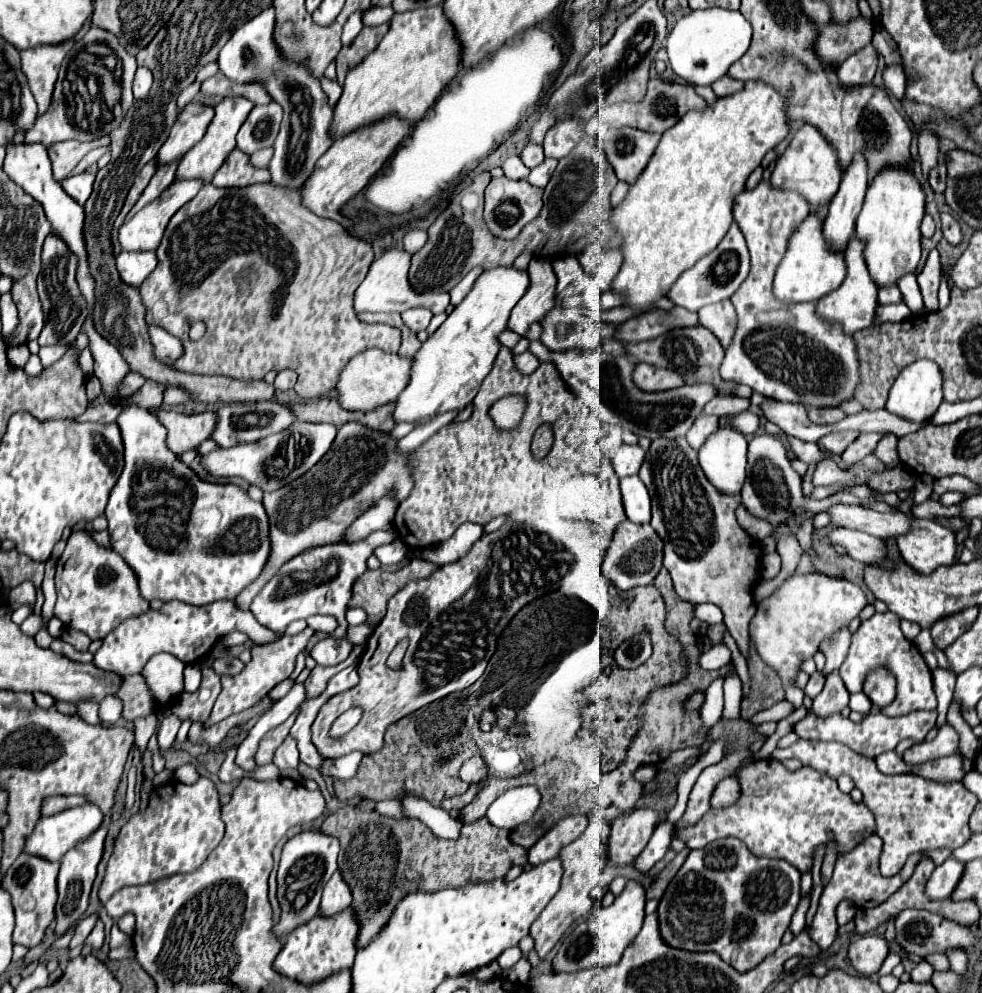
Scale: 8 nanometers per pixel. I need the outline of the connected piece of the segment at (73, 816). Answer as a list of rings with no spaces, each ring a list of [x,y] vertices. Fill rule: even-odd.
[[[85,804],[85,806],[63,810],[63,812],[53,814],[53,816],[45,816],[35,826],[33,836],[27,838],[25,852],[37,854],[37,856],[41,856],[45,860],[53,860],[53,862],[61,860],[77,842],[87,840],[101,824],[103,824],[103,812],[95,804]]]

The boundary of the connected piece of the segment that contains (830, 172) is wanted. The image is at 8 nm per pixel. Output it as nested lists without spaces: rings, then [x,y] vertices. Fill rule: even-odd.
[[[805,124],[795,134],[789,148],[777,160],[777,166],[771,174],[771,186],[775,190],[797,192],[799,196],[803,196],[807,200],[807,204],[811,208],[819,208],[819,206],[827,206],[831,202],[831,198],[837,194],[841,174],[843,174],[843,170],[837,164],[833,146],[827,144],[827,140],[819,134],[819,130],[815,126]]]

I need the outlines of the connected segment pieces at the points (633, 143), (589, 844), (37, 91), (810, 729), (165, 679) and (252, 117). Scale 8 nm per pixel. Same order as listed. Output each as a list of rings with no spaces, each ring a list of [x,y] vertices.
[[[629,126],[615,130],[615,136],[607,138],[605,154],[609,164],[615,168],[617,178],[633,184],[635,178],[641,174],[641,170],[647,166],[649,158],[653,156],[659,138],[661,134]]]
[[[591,816],[587,830],[577,840],[573,840],[561,850],[559,858],[563,860],[563,868],[565,868],[561,888],[553,896],[553,900],[547,904],[547,908],[539,914],[539,918],[531,924],[531,932],[529,932],[535,938],[535,950],[541,958],[549,954],[549,950],[557,944],[557,940],[575,920],[579,920],[583,914],[591,910],[593,900],[589,892],[599,884],[599,876],[605,869],[609,830],[611,830],[609,822],[603,816]]]
[[[73,38],[53,46],[37,46],[21,50],[21,70],[29,80],[29,88],[37,100],[39,114],[49,108],[59,66],[71,48],[73,48]]]
[[[917,710],[905,716],[897,716],[897,718],[889,718],[885,714],[867,714],[863,718],[863,722],[855,724],[849,718],[841,716],[841,714],[831,714],[831,716],[817,716],[813,712],[809,712],[803,720],[799,720],[795,724],[795,732],[801,738],[809,738],[809,740],[827,740],[827,742],[841,742],[847,744],[851,750],[855,750],[857,754],[863,754],[867,758],[877,758],[883,752],[895,750],[895,746],[901,740],[915,740],[915,744],[923,742],[927,732],[933,728],[933,724],[937,722],[937,712],[929,712],[929,710]]]
[[[171,654],[153,656],[143,668],[143,676],[159,704],[173,700],[183,690],[185,664]]]
[[[271,100],[269,104],[259,104],[251,110],[237,134],[237,148],[247,154],[253,154],[259,148],[271,146],[279,132],[283,108]]]

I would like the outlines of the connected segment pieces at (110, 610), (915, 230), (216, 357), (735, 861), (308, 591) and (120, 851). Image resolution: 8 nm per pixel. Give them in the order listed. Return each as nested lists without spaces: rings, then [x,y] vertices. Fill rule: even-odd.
[[[83,528],[69,536],[67,548],[57,562],[55,574],[57,604],[55,616],[69,628],[85,632],[91,640],[105,638],[123,620],[139,616],[149,610],[149,602],[141,598],[137,588],[137,576],[127,562],[113,550],[99,546],[91,530]]]
[[[883,170],[867,190],[863,210],[855,224],[855,238],[863,242],[865,262],[879,288],[895,286],[905,274],[913,274],[921,260],[921,220],[925,194],[911,170]]]
[[[273,182],[249,184],[243,188],[217,188],[213,184],[205,184],[199,190],[199,194],[191,202],[187,202],[183,208],[179,208],[175,212],[175,216],[169,220],[165,236],[163,236],[155,254],[159,260],[157,268],[149,274],[149,278],[145,278],[139,292],[143,296],[145,308],[147,308],[147,322],[157,324],[157,326],[165,326],[165,330],[169,334],[177,336],[183,342],[183,354],[173,364],[175,370],[189,372],[189,374],[229,376],[229,378],[237,378],[237,380],[261,380],[271,370],[281,372],[281,370],[289,368],[289,370],[295,370],[299,376],[297,384],[295,384],[295,392],[301,398],[321,398],[321,396],[329,394],[331,390],[335,390],[337,380],[341,376],[341,370],[347,366],[347,362],[353,356],[357,356],[369,348],[381,348],[385,352],[399,350],[399,330],[397,328],[387,326],[387,324],[367,324],[367,322],[357,318],[357,312],[353,308],[353,294],[355,294],[357,286],[363,282],[363,278],[373,262],[371,242],[353,238],[335,220],[325,220],[325,218],[319,218],[313,212],[309,212],[305,206],[301,206],[301,196],[291,188],[285,188],[285,186],[279,186]],[[199,320],[203,320],[207,324],[207,332],[203,338],[193,342],[189,338],[189,330]]]
[[[737,838],[715,840],[701,850],[691,850],[677,876],[669,882],[657,910],[661,918],[661,936],[665,936],[667,944],[677,948],[717,952],[727,964],[745,972],[779,948],[801,898],[799,882],[801,872],[793,864],[773,858],[757,858]]]
[[[379,530],[369,534],[361,542],[353,544],[327,544],[321,548],[311,548],[309,552],[301,552],[293,560],[281,566],[281,570],[267,582],[267,586],[255,596],[251,604],[251,612],[257,618],[259,624],[267,626],[275,632],[285,632],[289,622],[293,620],[307,620],[313,614],[331,614],[338,621],[338,629],[332,633],[332,637],[338,639],[345,636],[348,623],[345,615],[347,604],[351,598],[353,582],[365,572],[365,562],[373,554],[375,546],[393,542],[397,534],[393,530]],[[329,562],[329,572],[327,572]],[[295,584],[301,588],[295,588]]]
[[[201,776],[195,784],[173,780],[155,788],[147,810],[135,814],[115,840],[115,850],[98,892],[101,904],[125,886],[147,884],[179,872],[197,870],[223,838],[225,824],[219,812],[219,794],[209,778]]]

